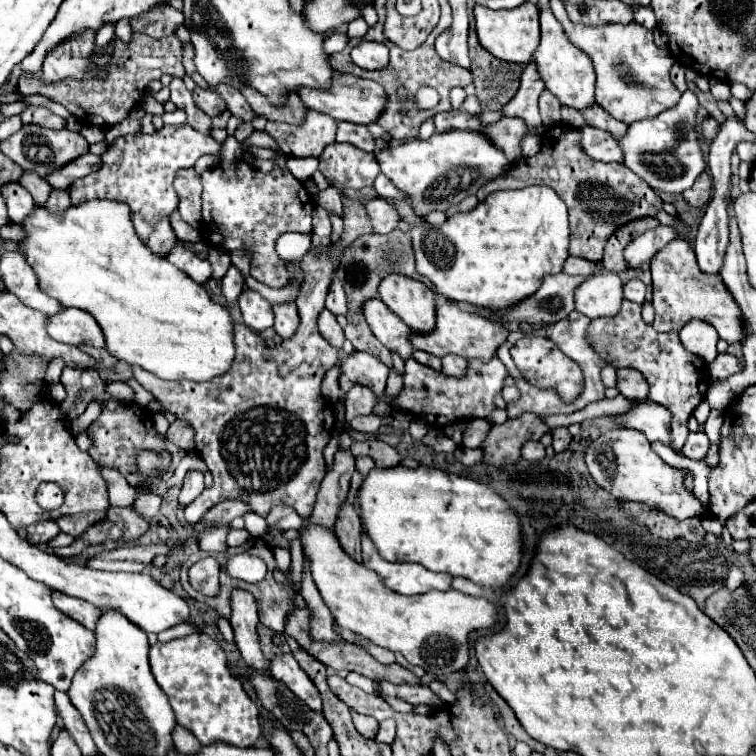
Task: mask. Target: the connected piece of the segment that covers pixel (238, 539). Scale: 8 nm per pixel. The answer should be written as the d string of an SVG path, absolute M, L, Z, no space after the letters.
M231 529L229 537L227 537L227 545L239 547L239 545L243 545L249 539L251 539L251 533L247 529Z

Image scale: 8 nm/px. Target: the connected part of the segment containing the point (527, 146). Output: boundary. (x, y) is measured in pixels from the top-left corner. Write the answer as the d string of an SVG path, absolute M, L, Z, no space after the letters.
M527 135L521 143L521 148L523 157L532 157L540 151L541 140L536 136Z

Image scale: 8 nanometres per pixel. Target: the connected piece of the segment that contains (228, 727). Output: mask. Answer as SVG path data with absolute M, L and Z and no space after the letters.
M191 633L189 637L181 637L175 641L155 643L155 645L151 645L151 651L149 651L149 663L151 663L157 683L169 697L177 723L183 725L185 729L189 729L203 745L213 743L213 741L225 741L225 743L231 743L237 747L251 747L257 741L257 737L261 733L257 705L249 697L249 693L243 689L243 683L239 681L239 677L235 677L229 671L223 649L209 635Z

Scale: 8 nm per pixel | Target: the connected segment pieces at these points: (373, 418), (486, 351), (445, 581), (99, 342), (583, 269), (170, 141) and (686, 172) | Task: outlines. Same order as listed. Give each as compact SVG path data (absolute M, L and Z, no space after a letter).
M365 415L365 417L357 417L349 423L349 427L353 427L355 431L363 431L363 433L377 433L381 427L383 415Z
M445 301L443 305L437 305L437 325L433 331L429 333L415 333L411 331L411 345L413 349L421 349L427 351L431 355L443 357L445 353L453 353L453 355L461 355L465 359L483 359L489 361L489 357L493 357L495 349L505 343L509 335L509 329L503 323L495 323L489 321L481 315L469 313L465 309L461 309L457 303L453 301Z
M363 533L363 563L377 571L383 579L383 583L403 595L417 595L431 589L447 591L451 589L451 575L447 573L435 573L425 569L419 563L389 563L383 557L379 557L373 543Z
M63 307L55 315L49 315L47 333L53 339L69 343L69 345L83 345L83 343L93 347L105 345L105 337L99 325L93 321L93 317L73 307Z
M569 257L563 263L563 271L569 273L569 275L583 275L583 277L587 277L587 275L597 273L599 269L601 269L599 263L589 263L589 261L579 259L579 257Z
M165 125L153 135L141 133L117 137L101 155L101 167L69 187L71 203L83 203L89 199L115 199L127 203L131 207L131 221L137 235L149 245L149 249L153 249L153 253L167 255L177 243L169 225L169 213L173 213L179 203L173 189L175 173L183 167L193 167L193 163L205 153L219 157L221 147L219 141L195 131L191 125Z
M687 89L681 95L677 109L667 109L657 117L635 121L627 127L625 135L613 137L623 149L625 167L637 173L655 191L679 195L693 185L697 175L705 171L705 159L697 133L697 107L697 95Z

